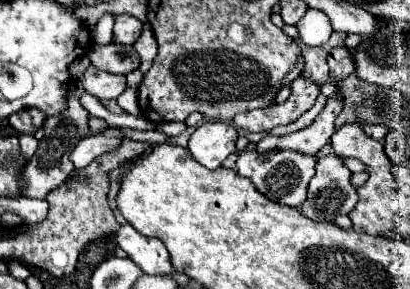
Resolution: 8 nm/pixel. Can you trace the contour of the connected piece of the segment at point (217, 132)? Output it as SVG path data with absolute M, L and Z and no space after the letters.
M205 121L189 139L191 155L207 169L217 169L233 151L237 143L237 129L225 121Z

